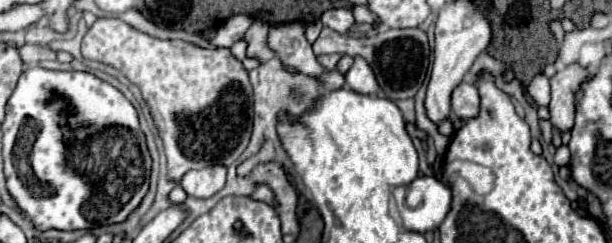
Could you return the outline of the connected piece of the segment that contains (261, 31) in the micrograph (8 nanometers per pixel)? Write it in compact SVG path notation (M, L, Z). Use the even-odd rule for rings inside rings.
M256 20L250 30L246 32L246 40L248 40L248 56L258 58L260 62L266 62L274 56L274 52L270 52L270 48L266 46L266 38L268 38L268 30L270 26L262 20Z

